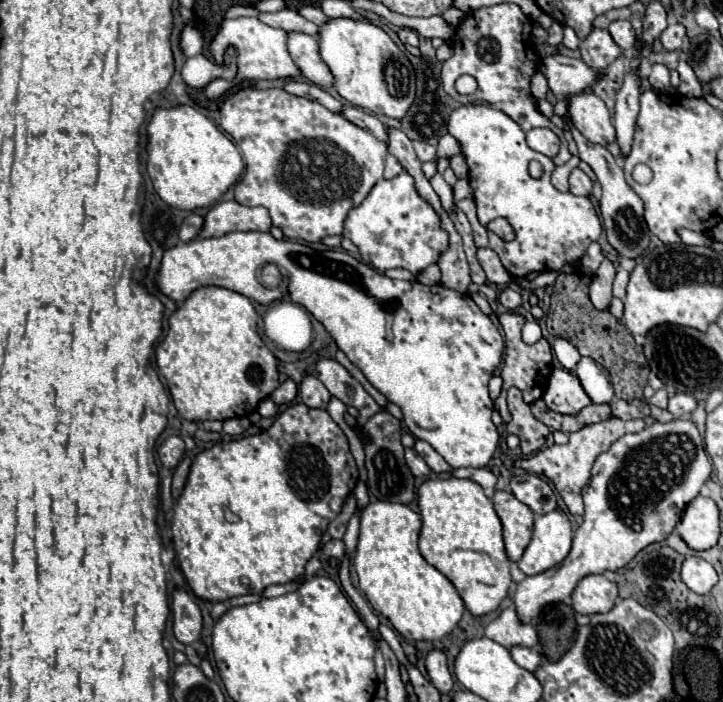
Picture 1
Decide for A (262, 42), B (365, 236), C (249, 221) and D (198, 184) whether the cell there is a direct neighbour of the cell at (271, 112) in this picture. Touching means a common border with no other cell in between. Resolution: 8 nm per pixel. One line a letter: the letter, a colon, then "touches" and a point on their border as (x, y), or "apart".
A: touches (227, 94)
B: touches (358, 205)
C: touches (256, 206)
D: touches (236, 146)

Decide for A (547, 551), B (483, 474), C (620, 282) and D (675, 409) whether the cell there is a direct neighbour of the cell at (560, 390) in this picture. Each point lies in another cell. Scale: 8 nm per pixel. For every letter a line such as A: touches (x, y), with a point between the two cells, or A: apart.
A: apart
B: apart
C: apart
D: apart

